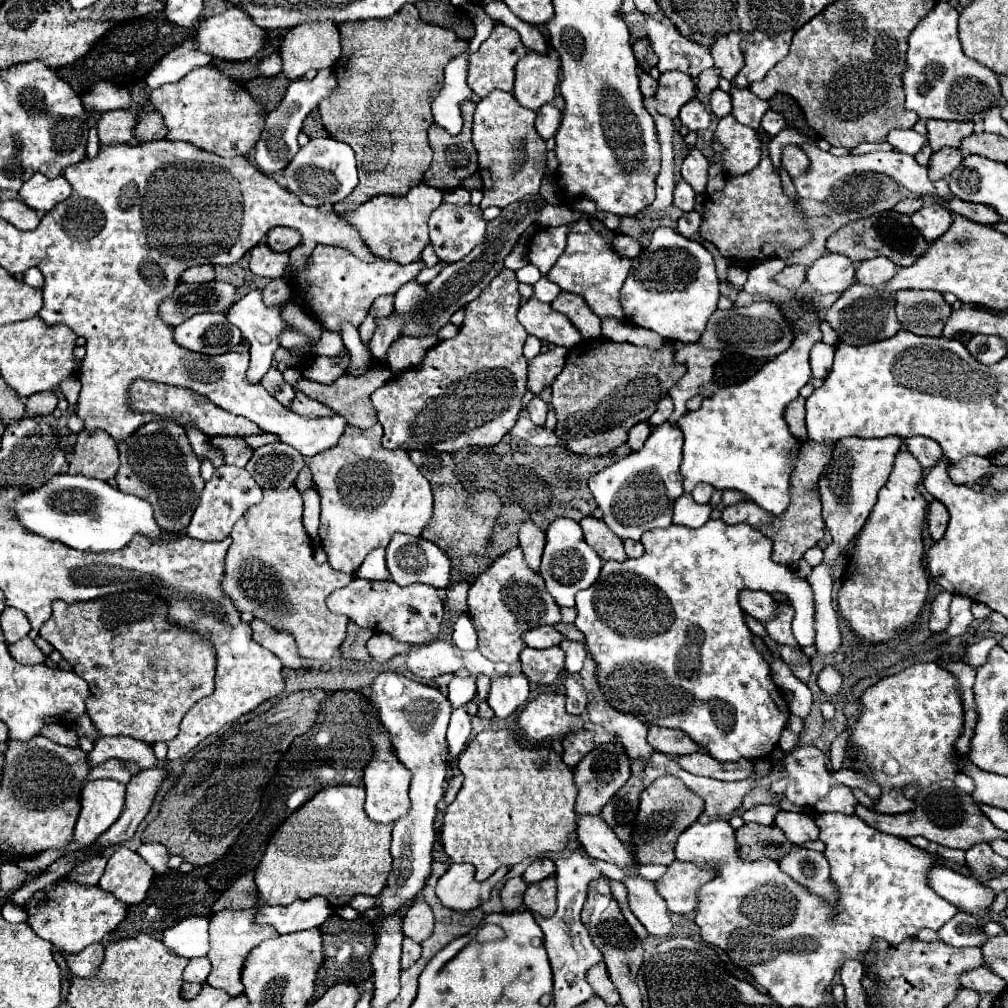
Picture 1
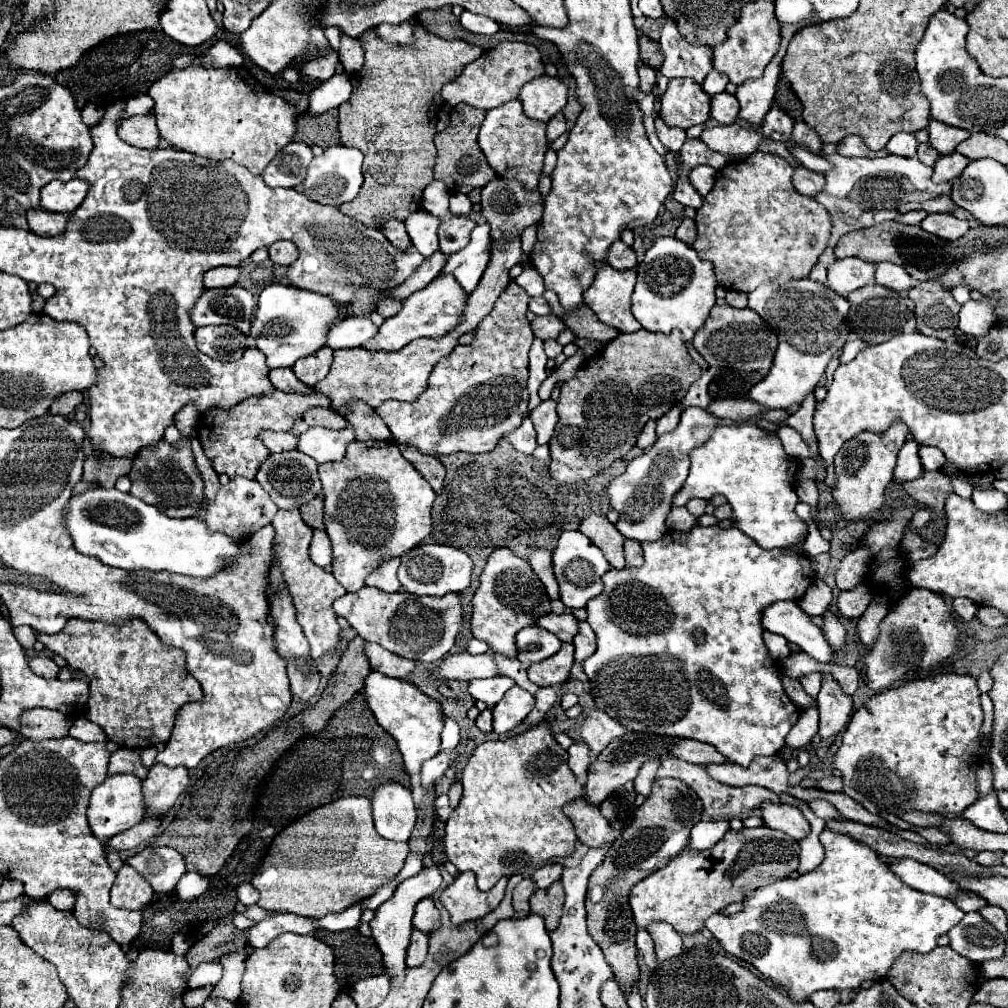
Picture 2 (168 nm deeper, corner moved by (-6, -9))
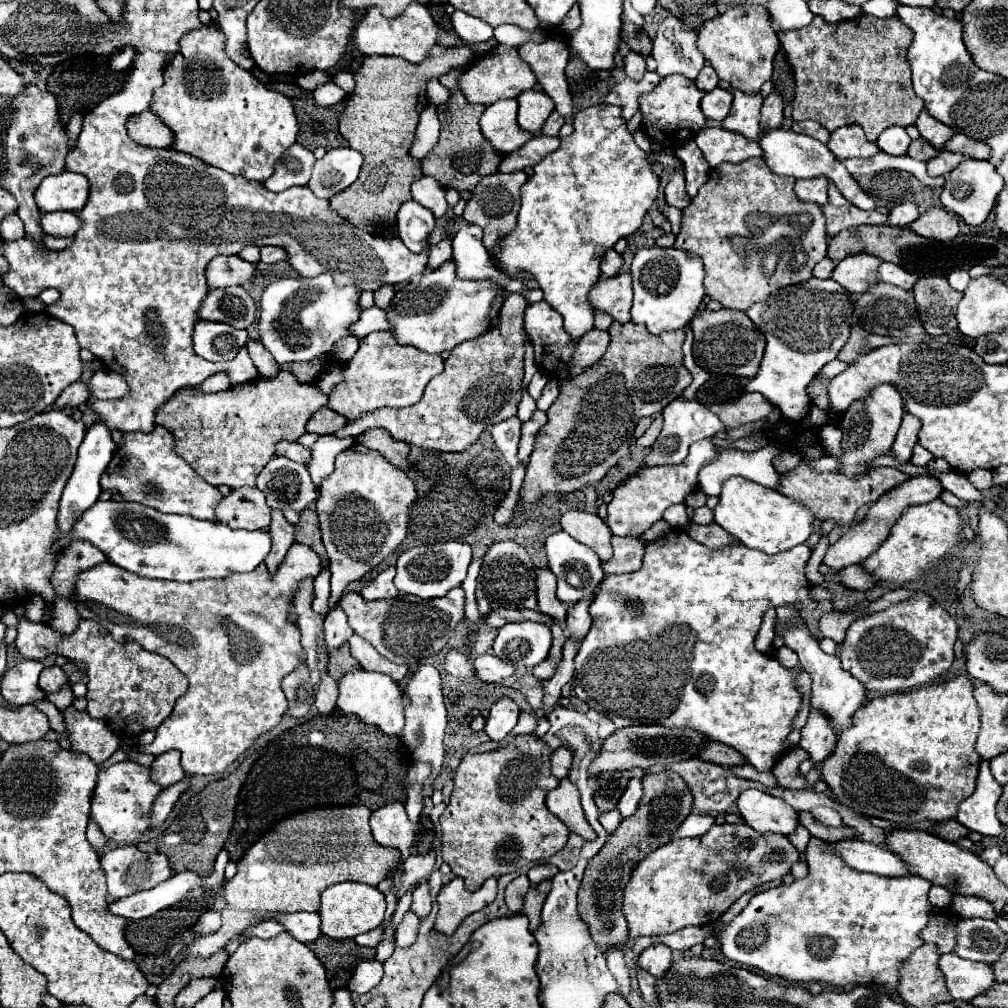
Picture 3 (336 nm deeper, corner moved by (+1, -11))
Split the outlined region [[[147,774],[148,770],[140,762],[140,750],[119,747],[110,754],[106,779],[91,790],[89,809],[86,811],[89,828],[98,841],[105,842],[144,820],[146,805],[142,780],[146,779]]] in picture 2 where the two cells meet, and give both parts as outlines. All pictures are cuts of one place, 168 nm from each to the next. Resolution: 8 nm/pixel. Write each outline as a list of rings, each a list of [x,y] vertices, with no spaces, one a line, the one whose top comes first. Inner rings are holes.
[[[119,747],[114,753],[110,754],[110,761],[106,776],[117,774],[131,774],[139,779],[145,780],[148,770],[141,765],[140,750]]]
[[[120,773],[106,776],[103,783],[91,790],[90,796],[86,814],[89,828],[98,841],[105,842],[144,820],[146,805],[142,795],[142,779],[135,775]]]

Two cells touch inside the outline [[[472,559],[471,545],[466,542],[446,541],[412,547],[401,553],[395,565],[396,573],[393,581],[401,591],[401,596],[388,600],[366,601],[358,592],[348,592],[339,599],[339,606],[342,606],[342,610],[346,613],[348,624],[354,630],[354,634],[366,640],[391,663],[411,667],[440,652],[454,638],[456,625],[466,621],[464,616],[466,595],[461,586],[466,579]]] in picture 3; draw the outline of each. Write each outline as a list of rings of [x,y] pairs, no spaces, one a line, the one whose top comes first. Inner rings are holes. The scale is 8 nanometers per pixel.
[[[446,541],[415,546],[398,557],[393,581],[402,595],[416,595],[422,599],[444,597],[448,591],[462,586],[472,559],[471,545],[466,542]]]
[[[458,586],[444,597],[432,599],[407,594],[394,599],[366,601],[358,592],[348,592],[339,599],[339,606],[346,613],[354,634],[366,640],[391,663],[411,667],[440,652],[454,638],[456,625],[466,621],[464,593],[463,587]]]

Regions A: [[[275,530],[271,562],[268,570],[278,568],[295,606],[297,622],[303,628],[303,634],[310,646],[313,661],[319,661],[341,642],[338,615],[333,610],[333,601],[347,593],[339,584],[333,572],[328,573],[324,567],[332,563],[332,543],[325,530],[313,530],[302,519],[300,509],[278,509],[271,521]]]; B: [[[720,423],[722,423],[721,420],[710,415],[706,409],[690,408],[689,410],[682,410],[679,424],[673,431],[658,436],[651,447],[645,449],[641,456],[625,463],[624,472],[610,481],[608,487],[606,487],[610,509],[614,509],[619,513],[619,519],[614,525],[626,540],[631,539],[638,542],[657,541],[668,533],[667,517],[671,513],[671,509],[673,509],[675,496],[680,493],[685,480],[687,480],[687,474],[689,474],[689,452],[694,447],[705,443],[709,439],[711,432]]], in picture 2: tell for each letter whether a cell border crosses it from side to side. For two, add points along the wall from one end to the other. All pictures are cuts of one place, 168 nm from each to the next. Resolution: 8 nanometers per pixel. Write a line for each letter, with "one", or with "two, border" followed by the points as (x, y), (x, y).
A: two, border (314, 530), (308, 546), (308, 555), (323, 568)
B: one

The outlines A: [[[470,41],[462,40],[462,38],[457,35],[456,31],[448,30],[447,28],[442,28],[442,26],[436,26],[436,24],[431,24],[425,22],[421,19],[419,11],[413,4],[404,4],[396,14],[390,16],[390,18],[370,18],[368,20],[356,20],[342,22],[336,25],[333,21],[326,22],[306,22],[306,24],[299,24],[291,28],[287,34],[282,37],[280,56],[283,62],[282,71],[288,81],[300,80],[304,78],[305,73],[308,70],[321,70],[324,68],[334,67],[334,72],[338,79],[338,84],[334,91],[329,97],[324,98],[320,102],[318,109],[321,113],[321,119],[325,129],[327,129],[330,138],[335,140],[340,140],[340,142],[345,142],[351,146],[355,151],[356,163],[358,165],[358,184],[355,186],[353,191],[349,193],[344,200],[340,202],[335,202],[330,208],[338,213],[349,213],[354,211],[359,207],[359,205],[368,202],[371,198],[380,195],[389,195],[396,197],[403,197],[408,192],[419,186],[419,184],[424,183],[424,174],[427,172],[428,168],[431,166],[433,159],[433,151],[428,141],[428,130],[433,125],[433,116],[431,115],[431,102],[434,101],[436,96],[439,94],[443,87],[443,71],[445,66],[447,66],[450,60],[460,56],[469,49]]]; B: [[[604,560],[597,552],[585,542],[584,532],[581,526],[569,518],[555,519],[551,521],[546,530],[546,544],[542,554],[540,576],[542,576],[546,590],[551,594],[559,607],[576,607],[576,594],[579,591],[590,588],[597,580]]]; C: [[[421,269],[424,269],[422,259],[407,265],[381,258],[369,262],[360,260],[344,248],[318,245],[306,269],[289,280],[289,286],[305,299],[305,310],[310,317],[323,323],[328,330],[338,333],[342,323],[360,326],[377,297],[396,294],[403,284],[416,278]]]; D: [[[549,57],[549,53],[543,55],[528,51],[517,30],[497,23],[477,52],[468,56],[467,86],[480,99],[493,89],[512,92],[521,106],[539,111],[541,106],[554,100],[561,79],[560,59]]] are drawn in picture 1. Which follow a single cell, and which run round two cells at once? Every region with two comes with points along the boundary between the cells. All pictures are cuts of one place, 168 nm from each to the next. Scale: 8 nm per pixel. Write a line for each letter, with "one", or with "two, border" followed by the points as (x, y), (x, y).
A: two, border (338, 25), (341, 51), (334, 66)
B: one
C: one
D: two, border (528, 51), (514, 67), (512, 91)

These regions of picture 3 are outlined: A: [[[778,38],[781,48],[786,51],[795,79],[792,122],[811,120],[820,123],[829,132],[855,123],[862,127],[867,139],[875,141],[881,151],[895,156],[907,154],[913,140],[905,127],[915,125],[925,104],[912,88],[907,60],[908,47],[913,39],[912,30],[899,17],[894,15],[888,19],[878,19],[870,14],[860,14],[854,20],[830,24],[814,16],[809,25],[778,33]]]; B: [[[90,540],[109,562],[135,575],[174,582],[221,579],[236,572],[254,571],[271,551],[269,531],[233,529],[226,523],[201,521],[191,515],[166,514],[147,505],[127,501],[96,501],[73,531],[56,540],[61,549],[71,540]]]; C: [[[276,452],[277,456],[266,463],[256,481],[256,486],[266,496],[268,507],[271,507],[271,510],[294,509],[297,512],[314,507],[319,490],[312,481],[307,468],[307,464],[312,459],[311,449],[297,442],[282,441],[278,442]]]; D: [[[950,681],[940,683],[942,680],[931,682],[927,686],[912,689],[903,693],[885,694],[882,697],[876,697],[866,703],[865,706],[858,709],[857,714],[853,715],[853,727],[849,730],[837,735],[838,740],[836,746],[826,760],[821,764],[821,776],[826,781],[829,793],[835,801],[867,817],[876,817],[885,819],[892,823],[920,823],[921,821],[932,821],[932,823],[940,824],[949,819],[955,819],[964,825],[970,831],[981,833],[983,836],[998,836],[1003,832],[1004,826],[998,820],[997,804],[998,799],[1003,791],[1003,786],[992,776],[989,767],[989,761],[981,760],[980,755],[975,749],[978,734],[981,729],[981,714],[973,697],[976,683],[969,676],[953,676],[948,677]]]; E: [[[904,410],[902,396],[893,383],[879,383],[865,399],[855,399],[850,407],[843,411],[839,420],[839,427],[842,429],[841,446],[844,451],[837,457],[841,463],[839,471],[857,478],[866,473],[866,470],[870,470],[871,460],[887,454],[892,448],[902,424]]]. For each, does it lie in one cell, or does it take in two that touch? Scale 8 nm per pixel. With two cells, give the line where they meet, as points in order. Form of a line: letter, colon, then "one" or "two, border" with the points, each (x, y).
A: two, border (904, 127), (896, 124), (888, 126), (875, 138), (875, 142)
B: one
C: two, border (277, 456), (286, 456), (306, 465)
D: two, border (981, 760), (978, 765), (974, 790), (957, 807), (956, 817)
E: one

